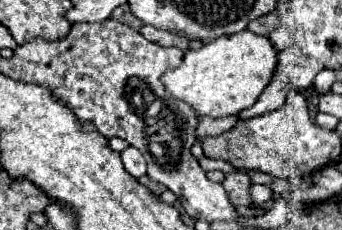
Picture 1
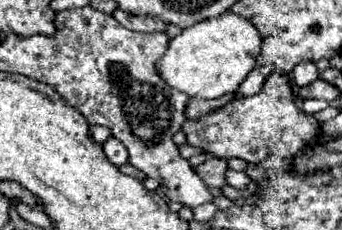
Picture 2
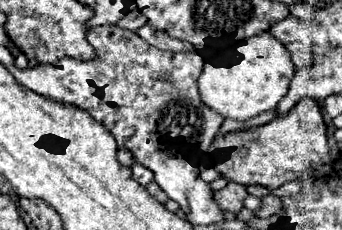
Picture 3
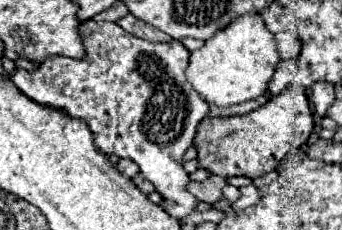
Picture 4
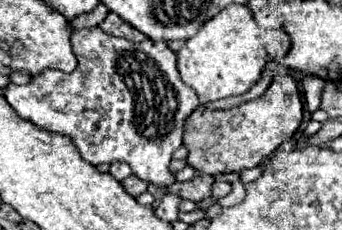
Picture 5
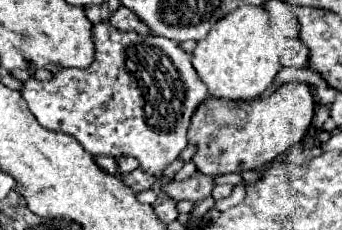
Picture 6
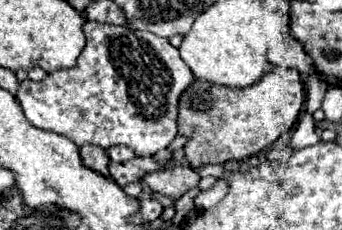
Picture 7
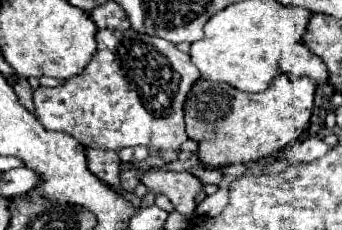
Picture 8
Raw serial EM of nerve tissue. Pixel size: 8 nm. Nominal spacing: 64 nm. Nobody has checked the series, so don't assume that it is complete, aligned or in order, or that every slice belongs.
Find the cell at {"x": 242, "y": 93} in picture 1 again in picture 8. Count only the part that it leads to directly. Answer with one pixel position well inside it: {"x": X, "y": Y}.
{"x": 242, "y": 46}

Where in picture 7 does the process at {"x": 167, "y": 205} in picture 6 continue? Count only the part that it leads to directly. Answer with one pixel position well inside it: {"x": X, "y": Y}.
{"x": 151, "y": 210}

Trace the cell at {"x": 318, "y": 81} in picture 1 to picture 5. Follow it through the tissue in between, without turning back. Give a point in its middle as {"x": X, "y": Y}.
{"x": 314, "y": 87}

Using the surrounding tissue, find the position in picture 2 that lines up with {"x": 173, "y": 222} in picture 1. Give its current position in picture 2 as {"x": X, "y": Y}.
{"x": 159, "y": 208}

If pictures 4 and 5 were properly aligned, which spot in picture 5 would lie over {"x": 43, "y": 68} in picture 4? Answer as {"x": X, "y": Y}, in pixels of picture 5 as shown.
{"x": 31, "y": 76}

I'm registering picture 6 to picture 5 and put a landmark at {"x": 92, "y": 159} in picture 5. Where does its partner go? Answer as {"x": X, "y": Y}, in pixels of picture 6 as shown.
{"x": 99, "y": 154}

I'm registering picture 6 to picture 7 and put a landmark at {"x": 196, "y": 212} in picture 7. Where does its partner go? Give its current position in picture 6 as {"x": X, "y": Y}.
{"x": 205, "y": 219}

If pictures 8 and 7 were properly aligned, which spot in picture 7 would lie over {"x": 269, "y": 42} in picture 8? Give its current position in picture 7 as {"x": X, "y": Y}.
{"x": 257, "y": 34}

